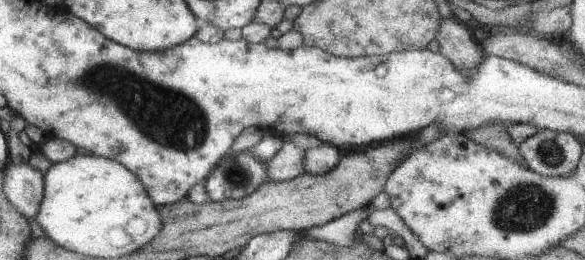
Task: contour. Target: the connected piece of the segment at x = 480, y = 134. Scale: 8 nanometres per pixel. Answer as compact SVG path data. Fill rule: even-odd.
M496 123L493 128L487 125L465 131L464 134L474 143L486 146L499 154L506 156L506 158L510 158L512 162L516 162L516 164L526 167L524 158L520 156L518 144L510 138L507 127L508 125L502 126Z

